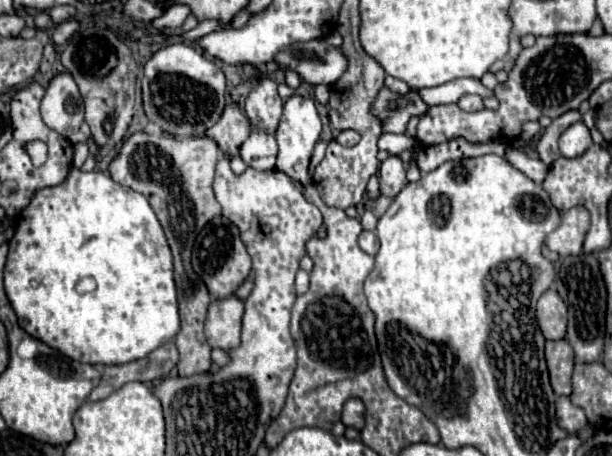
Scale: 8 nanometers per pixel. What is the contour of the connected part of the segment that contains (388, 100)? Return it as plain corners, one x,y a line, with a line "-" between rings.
382,87
378,97
372,101
372,113
378,117
378,121
382,121
382,129
386,133
404,133
410,117
422,117
428,113
428,109
430,107
414,89
400,95
388,87

